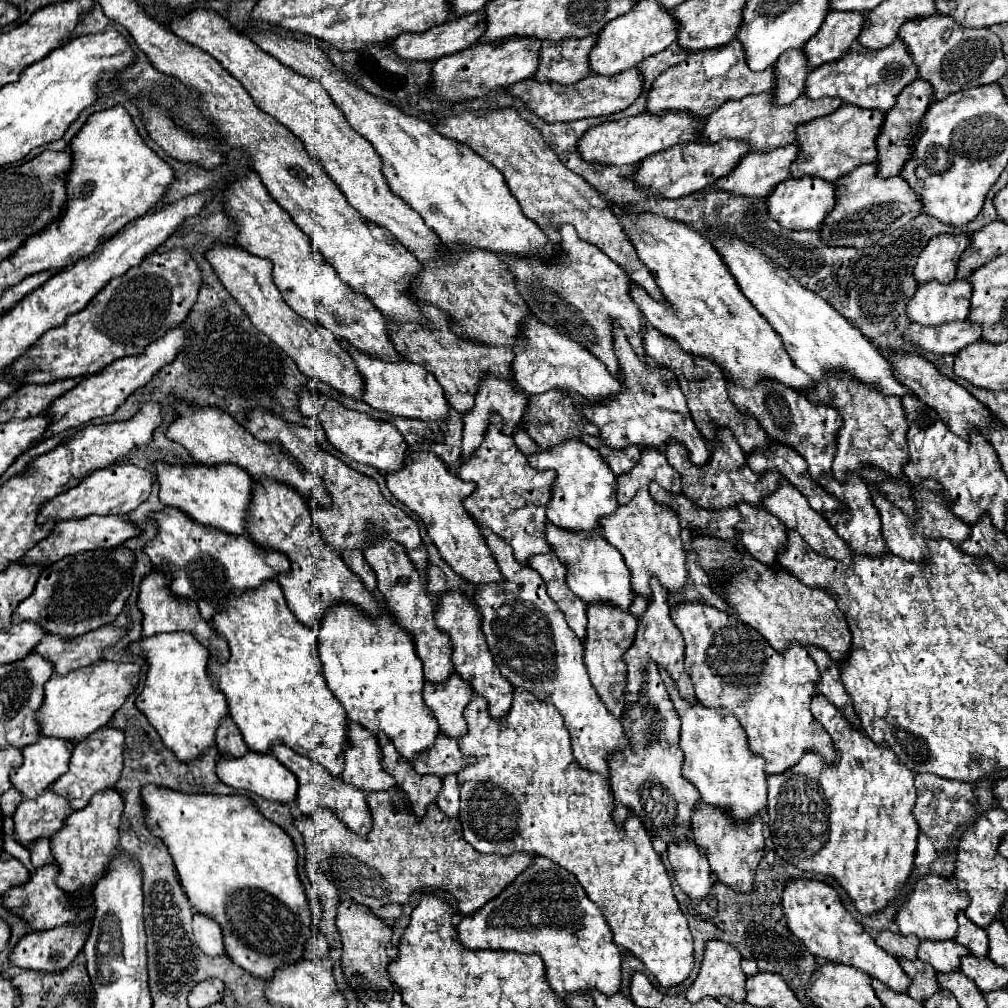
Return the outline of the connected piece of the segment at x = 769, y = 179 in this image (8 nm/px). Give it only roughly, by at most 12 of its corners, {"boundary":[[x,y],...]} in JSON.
{"boundary":[[797,145],[751,151],[713,187],[769,197],[791,177]]}

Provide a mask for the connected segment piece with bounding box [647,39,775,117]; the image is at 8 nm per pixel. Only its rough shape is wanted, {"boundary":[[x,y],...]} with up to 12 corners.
{"boundary":[[739,39],[689,53],[663,71],[647,111],[711,115],[729,99],[767,93]]}

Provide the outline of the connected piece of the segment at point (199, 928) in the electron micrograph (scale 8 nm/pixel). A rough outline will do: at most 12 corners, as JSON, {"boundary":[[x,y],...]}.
{"boundary":[[193,913],[193,935],[205,955],[225,955],[221,927]]}

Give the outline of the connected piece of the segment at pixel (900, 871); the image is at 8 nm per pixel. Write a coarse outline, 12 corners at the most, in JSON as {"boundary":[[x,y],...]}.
{"boundary":[[825,695],[837,755],[767,777],[783,861],[873,915],[903,893],[913,773]]}

